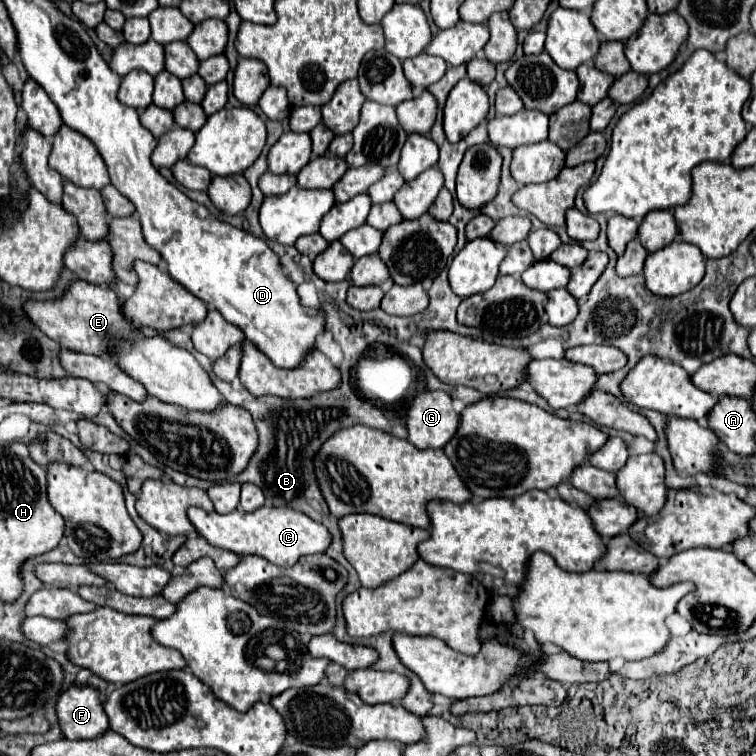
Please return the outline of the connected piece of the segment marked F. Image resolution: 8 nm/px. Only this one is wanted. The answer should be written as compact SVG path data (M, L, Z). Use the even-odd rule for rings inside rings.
M72 685L56 703L56 713L66 739L96 739L110 729L108 717L94 687Z

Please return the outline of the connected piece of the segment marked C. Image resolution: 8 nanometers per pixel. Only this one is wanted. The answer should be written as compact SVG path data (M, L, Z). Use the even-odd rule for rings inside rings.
M264 505L252 513L236 509L226 515L220 515L216 511L208 513L200 507L190 507L188 517L192 525L198 529L198 533L212 543L212 547L234 551L238 555L260 555L278 567L292 567L302 555L324 553L332 543L332 535L322 523L312 521L308 515L302 515L300 511L288 507Z

